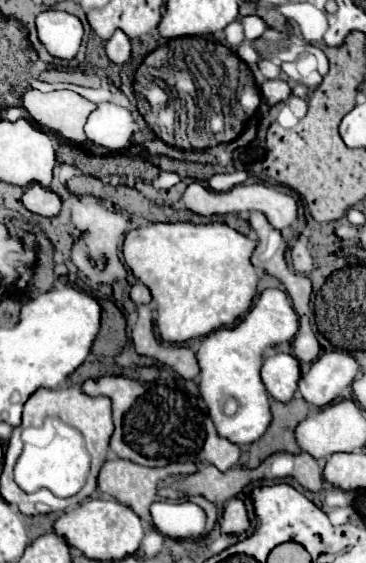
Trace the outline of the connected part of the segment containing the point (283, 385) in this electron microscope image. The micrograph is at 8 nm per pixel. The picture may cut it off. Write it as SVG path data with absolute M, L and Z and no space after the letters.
M274 354L264 360L262 380L272 398L278 402L290 402L298 390L300 362L290 354Z

